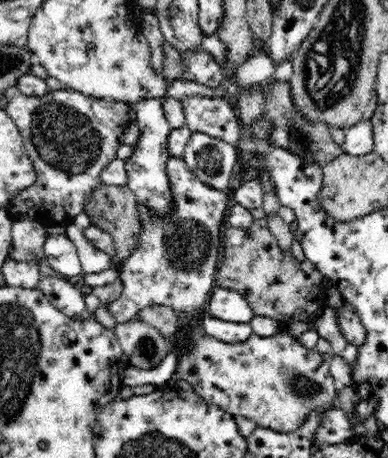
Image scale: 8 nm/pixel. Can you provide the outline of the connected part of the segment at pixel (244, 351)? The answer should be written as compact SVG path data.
M199 326L191 332L191 342L191 352L179 358L173 379L190 383L195 394L208 403L217 404L234 417L245 416L255 422L256 426L288 434L299 429L312 412L320 413L320 422L323 414L334 407L334 398L338 392L329 371L329 361L318 350L310 350L288 332L279 332L269 337L252 333L244 342L228 344L210 337Z

